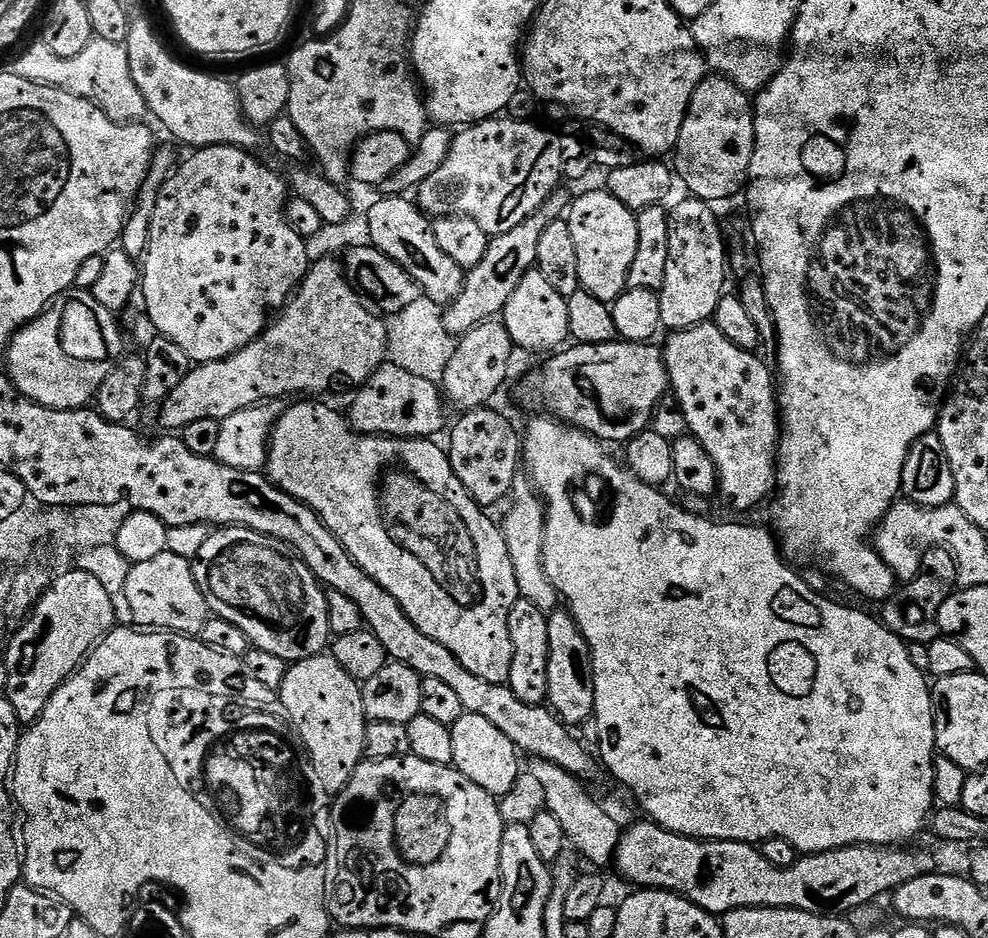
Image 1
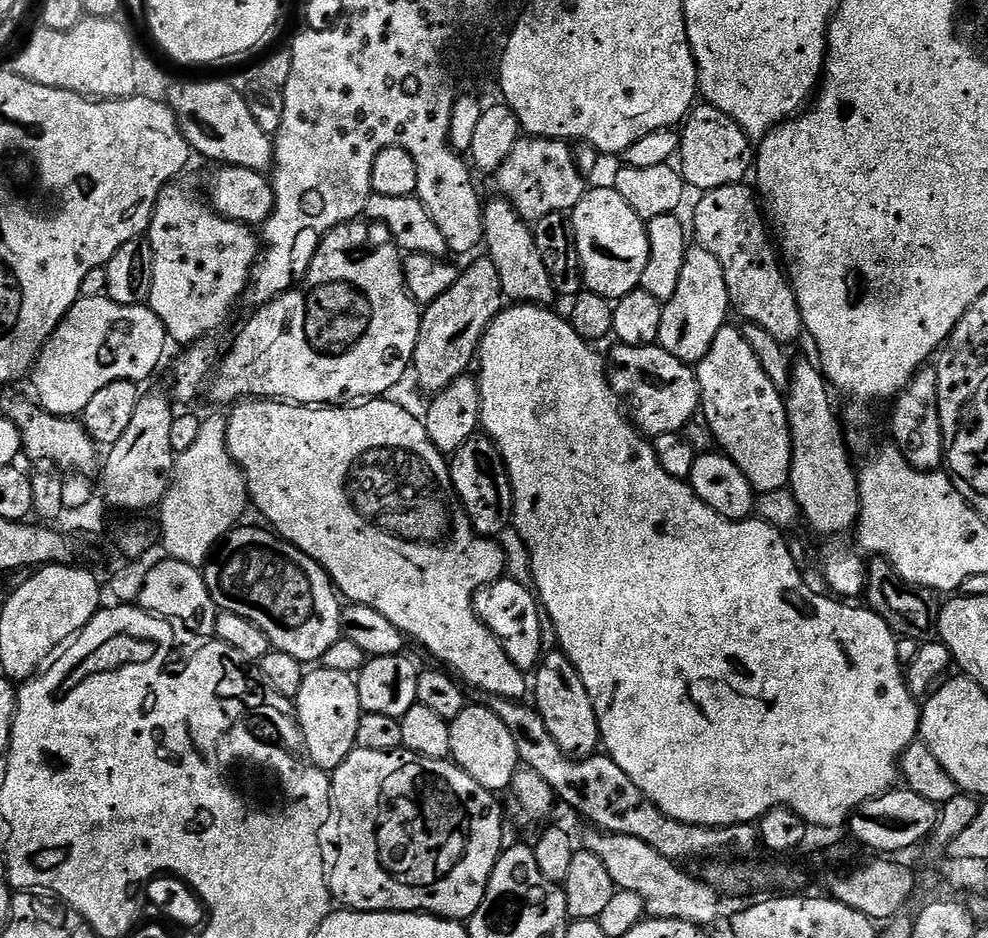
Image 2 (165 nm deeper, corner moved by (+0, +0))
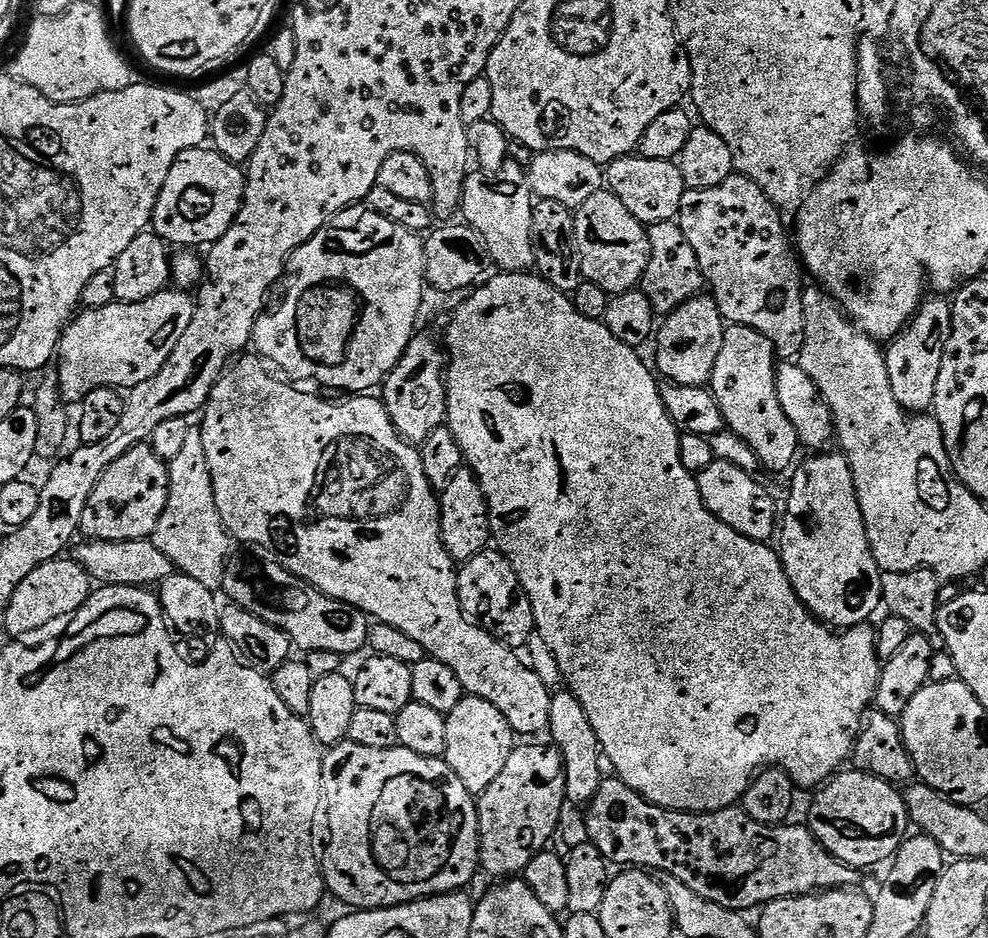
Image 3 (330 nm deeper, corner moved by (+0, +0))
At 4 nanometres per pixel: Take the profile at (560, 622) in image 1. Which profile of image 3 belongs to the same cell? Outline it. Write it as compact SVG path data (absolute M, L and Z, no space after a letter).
M557 691L553 695L548 732L551 743L559 748L564 756L564 773L568 787L567 803L587 806L599 794L600 783L606 778L605 765L602 763L602 749L598 742L598 734L594 734L594 726L590 726L590 718L586 718L586 710L582 710L582 702L578 702L578 698L572 691L563 691L560 693Z

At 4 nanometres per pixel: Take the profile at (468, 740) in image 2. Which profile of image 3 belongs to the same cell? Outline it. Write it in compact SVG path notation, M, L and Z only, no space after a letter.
M465 694L462 702L446 715L446 750L442 758L450 770L462 778L462 786L466 786L468 792L482 793L498 774L502 774L502 770L506 770L506 762L510 762L510 754L518 746L518 737L510 722L506 722L502 710L477 696Z

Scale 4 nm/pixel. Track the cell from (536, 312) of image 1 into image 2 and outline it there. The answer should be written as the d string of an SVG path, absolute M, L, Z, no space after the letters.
M495 199L484 204L483 247L488 248L487 259L492 260L498 270L504 296L518 304L551 305L554 293L550 274L546 274L546 262L542 262L542 254L538 254L536 237L529 221L516 213L509 200Z

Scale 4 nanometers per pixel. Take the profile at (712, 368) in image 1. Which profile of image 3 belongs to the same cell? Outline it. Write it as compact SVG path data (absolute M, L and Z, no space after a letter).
M734 324L724 329L724 346L718 356L718 362L714 364L710 390L715 394L716 401L724 412L727 431L738 434L738 438L742 438L742 442L746 442L754 450L763 467L765 464L774 472L784 472L788 467L791 469L797 463L796 451L801 451L802 445L790 418L786 418L786 410L782 408L782 402L778 400L777 369L778 353L770 342L770 338L766 338L750 326Z

